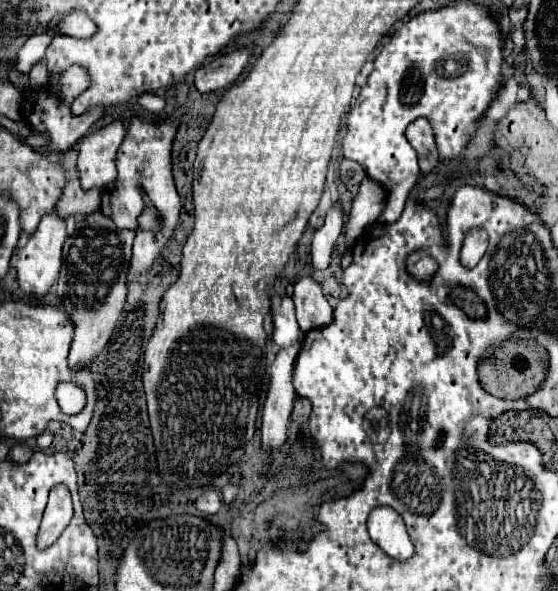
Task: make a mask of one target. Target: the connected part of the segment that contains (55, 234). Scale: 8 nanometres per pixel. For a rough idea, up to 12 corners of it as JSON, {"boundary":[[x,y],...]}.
{"boundary":[[42,218],[16,262],[20,288],[42,298],[62,266],[66,224]]}

